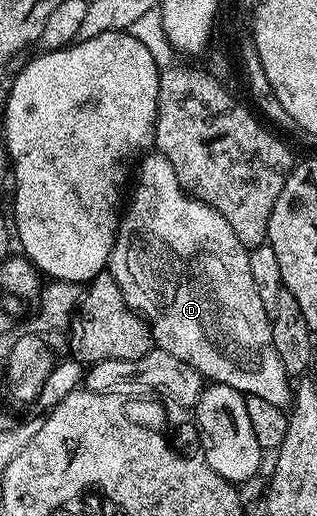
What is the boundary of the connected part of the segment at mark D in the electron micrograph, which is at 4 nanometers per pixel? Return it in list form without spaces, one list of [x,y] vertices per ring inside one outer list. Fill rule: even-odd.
[[[155,150],[150,154],[144,155],[138,161],[137,172],[138,168],[139,177],[135,180],[135,189],[132,192],[130,189],[125,211],[119,221],[119,229],[113,242],[111,263],[109,265],[110,279],[117,282],[117,286],[123,295],[124,305],[130,311],[142,317],[146,327],[147,324],[151,327],[151,336],[155,339],[153,341],[154,347],[173,354],[173,358],[193,366],[204,378],[210,378],[216,384],[224,384],[238,392],[246,390],[252,396],[265,398],[265,402],[273,402],[273,406],[286,409],[293,400],[293,384],[288,377],[285,366],[282,365],[281,357],[277,354],[276,347],[273,346],[272,317],[267,315],[265,306],[261,306],[261,298],[257,294],[257,286],[253,286],[253,273],[249,271],[249,258],[251,257],[249,249],[239,241],[237,234],[233,234],[233,226],[229,226],[229,222],[225,222],[225,218],[221,218],[221,214],[217,214],[217,210],[213,210],[213,206],[201,202],[196,196],[190,196],[180,186],[177,182],[177,176],[173,174],[173,166],[169,166],[169,160],[161,155],[159,151]]]

